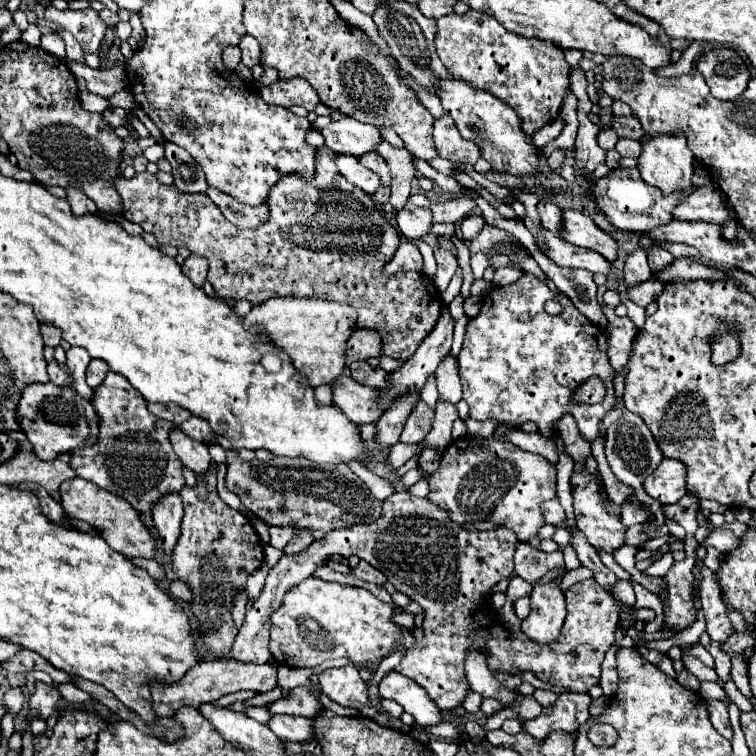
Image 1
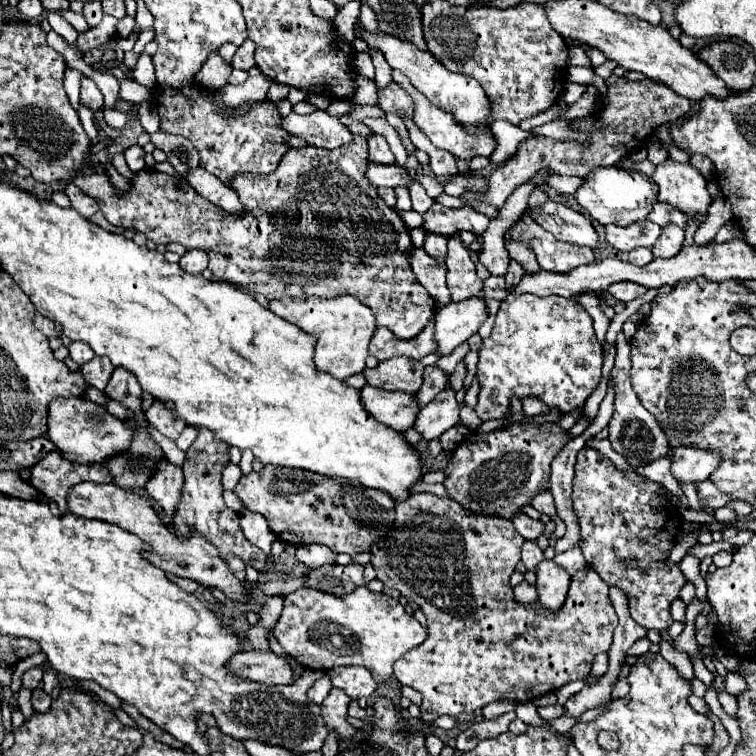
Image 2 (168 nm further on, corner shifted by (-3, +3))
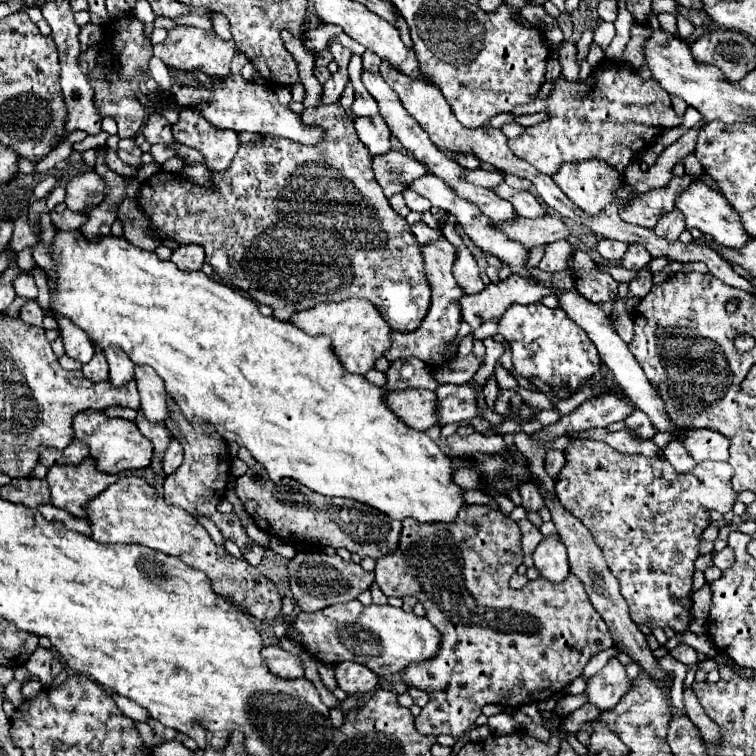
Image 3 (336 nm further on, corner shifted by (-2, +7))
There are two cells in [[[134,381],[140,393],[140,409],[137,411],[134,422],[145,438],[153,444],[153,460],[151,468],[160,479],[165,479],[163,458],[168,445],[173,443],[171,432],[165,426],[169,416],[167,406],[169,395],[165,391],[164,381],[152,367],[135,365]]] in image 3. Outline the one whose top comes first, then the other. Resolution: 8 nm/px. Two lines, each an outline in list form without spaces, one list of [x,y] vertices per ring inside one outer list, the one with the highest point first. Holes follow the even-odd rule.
[[[135,365],[134,381],[140,393],[140,409],[146,418],[154,423],[165,423],[169,416],[169,395],[165,391],[164,381],[152,367],[145,365]]]
[[[138,409],[134,422],[145,438],[148,438],[153,444],[153,460],[151,468],[160,479],[165,479],[163,471],[163,458],[167,452],[168,445],[173,443],[171,432],[165,423],[154,423],[148,420],[144,415],[144,411]]]

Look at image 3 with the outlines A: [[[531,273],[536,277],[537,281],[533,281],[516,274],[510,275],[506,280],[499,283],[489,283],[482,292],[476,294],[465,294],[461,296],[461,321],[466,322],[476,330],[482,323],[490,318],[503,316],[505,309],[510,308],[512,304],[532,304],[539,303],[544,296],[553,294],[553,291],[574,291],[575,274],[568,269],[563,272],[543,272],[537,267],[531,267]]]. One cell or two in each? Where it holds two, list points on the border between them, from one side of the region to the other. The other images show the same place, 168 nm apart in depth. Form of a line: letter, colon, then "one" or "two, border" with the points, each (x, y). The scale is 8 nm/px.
A: one

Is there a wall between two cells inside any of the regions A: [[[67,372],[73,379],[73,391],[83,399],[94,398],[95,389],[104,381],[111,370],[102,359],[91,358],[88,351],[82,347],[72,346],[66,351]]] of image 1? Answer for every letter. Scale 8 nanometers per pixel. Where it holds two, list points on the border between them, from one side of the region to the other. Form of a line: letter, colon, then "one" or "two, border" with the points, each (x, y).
A: two, border (91, 358), (85, 369), (84, 380), (94, 390)

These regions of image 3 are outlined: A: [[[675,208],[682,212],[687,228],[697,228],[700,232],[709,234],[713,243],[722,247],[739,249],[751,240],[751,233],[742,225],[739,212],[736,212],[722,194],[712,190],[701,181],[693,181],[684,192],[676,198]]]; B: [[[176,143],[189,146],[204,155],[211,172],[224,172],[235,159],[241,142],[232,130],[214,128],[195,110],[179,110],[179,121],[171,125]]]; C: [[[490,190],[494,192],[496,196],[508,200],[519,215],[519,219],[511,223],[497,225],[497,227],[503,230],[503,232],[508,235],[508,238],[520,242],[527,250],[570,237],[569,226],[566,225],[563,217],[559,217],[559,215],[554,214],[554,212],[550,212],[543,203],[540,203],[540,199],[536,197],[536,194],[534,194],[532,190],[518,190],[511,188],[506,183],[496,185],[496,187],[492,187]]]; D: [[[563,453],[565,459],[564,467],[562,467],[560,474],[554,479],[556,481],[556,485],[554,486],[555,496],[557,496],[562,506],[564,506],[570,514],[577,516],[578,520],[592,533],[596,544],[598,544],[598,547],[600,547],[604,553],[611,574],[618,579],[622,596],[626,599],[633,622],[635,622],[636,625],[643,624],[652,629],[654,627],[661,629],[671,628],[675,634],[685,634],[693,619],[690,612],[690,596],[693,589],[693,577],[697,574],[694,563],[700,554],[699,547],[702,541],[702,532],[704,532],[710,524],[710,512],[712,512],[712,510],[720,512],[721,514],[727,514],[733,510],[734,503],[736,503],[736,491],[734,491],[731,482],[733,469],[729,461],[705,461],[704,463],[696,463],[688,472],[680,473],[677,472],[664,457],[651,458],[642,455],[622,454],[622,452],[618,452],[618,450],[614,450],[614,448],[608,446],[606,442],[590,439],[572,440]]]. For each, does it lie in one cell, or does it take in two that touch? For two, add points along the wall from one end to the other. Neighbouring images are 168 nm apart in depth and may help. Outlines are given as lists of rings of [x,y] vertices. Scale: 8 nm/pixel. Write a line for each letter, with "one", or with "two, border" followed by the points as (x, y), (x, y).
A: one
B: one
C: two, border (548, 210), (544, 215), (538, 217), (519, 217)
D: one

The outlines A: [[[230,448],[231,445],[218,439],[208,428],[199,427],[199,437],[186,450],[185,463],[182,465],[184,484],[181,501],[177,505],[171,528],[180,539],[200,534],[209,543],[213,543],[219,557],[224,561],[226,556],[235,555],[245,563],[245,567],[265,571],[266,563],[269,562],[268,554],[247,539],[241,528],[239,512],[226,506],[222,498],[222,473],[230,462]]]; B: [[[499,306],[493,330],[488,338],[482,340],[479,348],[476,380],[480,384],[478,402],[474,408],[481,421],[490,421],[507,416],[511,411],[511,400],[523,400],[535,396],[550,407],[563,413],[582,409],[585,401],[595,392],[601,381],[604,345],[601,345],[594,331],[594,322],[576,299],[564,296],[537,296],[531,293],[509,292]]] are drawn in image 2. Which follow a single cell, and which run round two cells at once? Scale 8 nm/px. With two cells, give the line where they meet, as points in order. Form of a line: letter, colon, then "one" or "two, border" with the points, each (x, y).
A: one
B: one

